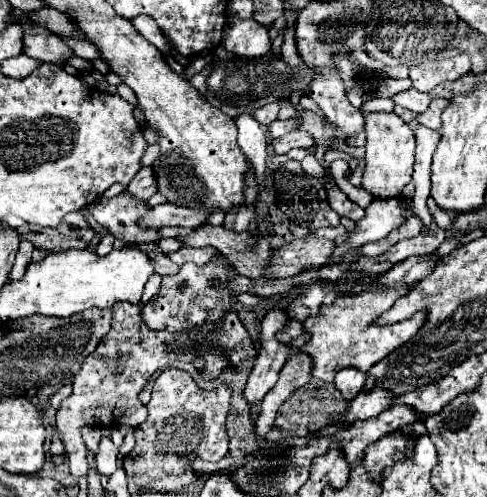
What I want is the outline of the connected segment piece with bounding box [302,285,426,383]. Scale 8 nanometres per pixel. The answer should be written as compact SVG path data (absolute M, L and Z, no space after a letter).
M402 285L400 289L376 287L362 295L338 299L338 301L334 301L334 305L322 305L318 315L308 317L304 321L304 327L310 333L310 339L302 347L302 351L306 351L314 361L312 377L330 383L330 381L334 381L334 375L342 367L356 367L366 373L372 365L382 361L394 349L402 347L406 341L410 341L410 337L414 337L414 333L418 333L418 329L422 329L422 325L426 323L426 313L422 313L422 311L410 319L404 319L404 321L398 321L392 325L376 325L376 319L384 311L388 311L394 305L394 301L400 299L402 295L406 295L410 289L412 287L408 287L408 285Z

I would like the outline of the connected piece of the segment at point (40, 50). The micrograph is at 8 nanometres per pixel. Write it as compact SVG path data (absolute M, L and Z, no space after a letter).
M34 29L34 33L26 33L24 53L48 63L62 63L66 57L72 55L72 49L54 33L42 33L42 29Z

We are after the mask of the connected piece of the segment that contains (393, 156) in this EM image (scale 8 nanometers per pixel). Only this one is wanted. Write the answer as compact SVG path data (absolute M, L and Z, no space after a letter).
M368 113L366 121L366 167L362 189L374 197L398 197L410 183L414 165L414 133L396 113Z

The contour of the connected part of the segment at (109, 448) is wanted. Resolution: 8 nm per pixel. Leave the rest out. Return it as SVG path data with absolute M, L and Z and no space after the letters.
M102 439L100 449L98 449L98 457L96 457L96 467L98 467L98 471L100 471L102 475L110 477L110 475L116 471L116 467L118 467L116 459L118 459L118 449L114 447L114 443L112 443L110 439Z

